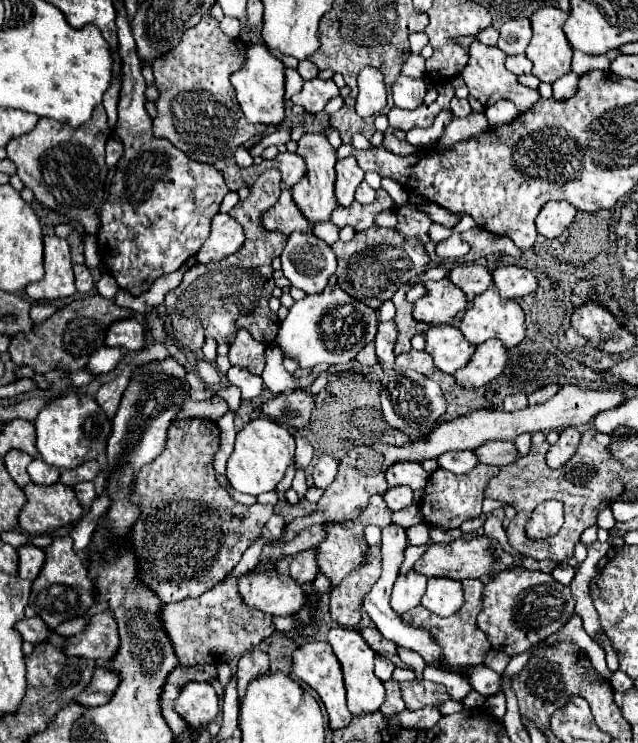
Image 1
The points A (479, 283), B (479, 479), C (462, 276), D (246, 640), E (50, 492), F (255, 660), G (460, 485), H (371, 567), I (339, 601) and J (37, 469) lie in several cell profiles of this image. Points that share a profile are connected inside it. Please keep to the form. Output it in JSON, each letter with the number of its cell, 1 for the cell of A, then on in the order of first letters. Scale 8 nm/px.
{"A":1,"B":2,"C":1,"D":3,"E":4,"F":5,"G":2,"H":6,"I":6,"J":7}

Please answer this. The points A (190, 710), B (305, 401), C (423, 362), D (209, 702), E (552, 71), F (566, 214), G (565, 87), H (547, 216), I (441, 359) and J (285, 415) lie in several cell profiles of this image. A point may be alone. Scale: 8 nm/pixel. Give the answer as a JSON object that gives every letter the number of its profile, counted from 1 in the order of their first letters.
{"A":1,"B":2,"C":3,"D":1,"E":4,"F":5,"G":6,"H":5,"I":7,"J":2}

